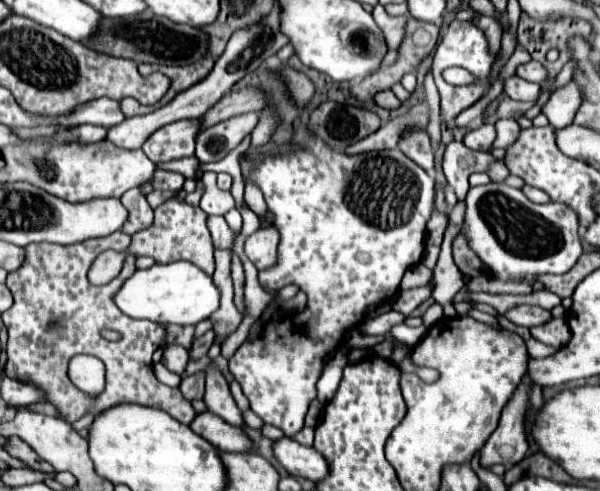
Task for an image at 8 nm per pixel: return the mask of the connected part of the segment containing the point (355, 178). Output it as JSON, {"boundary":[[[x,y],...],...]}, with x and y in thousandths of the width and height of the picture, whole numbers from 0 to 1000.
{"boundary":[[[510,236],[487,289],[507,297],[507,305],[443,322],[420,354],[423,371],[440,391],[447,428],[457,432],[457,460],[467,473],[463,538],[430,554],[430,566],[437,582],[453,591],[467,591],[477,578],[500,582],[513,603],[513,619],[503,635],[450,652],[433,688],[403,697],[380,733],[383,762],[417,815],[420,839],[443,864],[467,872],[480,892],[507,868],[513,827],[527,811],[527,778],[540,754],[540,729],[547,729],[573,684],[607,652],[620,619],[653,615],[673,554],[703,530],[710,452],[723,424],[723,367],[700,338],[690,338],[663,301],[577,318],[547,301],[537,285],[520,281],[510,261]]]}

